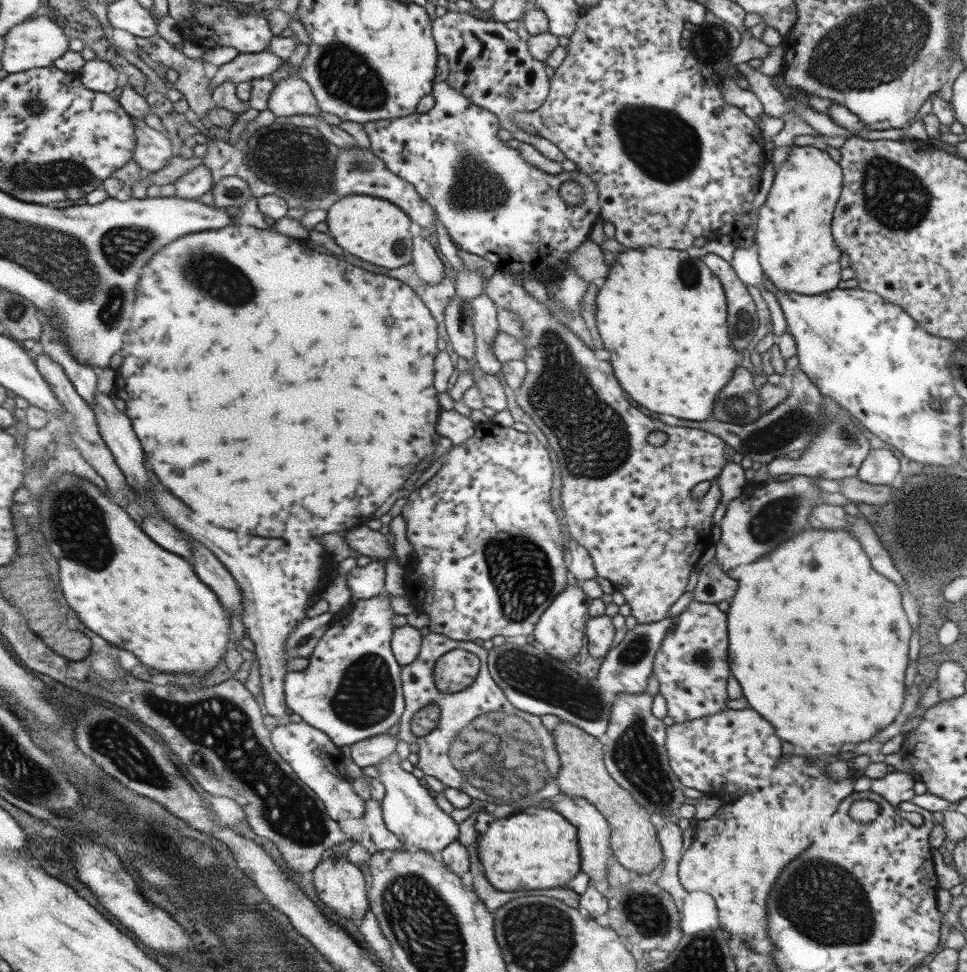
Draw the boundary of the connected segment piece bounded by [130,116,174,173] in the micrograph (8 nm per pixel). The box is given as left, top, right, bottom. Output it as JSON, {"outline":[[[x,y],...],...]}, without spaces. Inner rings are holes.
{"outline":[[[132,117],[134,133],[136,133],[136,148],[133,160],[150,173],[166,166],[166,162],[174,156],[172,141],[167,135],[150,128],[145,121]]]}

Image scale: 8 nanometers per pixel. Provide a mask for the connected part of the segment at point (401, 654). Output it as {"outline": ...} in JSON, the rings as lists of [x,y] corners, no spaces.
{"outline":[[[408,624],[394,628],[390,646],[392,653],[394,653],[394,658],[401,666],[406,666],[406,664],[416,660],[416,656],[420,652],[420,646],[422,646],[424,634],[425,630],[412,627]]]}

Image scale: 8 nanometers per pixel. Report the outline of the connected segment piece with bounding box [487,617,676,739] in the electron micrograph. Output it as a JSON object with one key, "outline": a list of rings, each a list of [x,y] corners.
{"outline":[[[666,617],[652,624],[637,623],[630,628],[619,644],[604,656],[600,670],[592,679],[580,675],[566,662],[552,657],[536,644],[516,644],[511,639],[489,650],[489,673],[517,709],[539,717],[554,714],[562,721],[602,739],[618,694],[649,693],[648,677],[653,672],[654,656],[674,620],[676,617]]]}

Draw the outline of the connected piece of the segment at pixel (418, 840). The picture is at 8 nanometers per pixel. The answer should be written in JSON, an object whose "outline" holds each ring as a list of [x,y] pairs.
{"outline":[[[394,756],[382,758],[376,767],[380,770],[378,778],[386,787],[386,796],[380,801],[382,818],[388,830],[403,844],[434,853],[457,841],[459,824],[438,807],[435,798],[430,796],[429,788],[424,788],[414,774],[404,771]]]}

